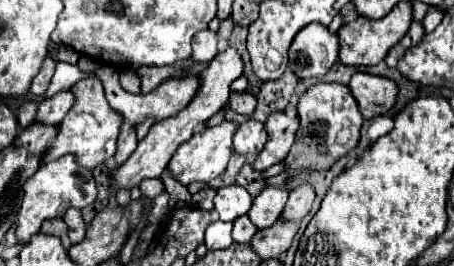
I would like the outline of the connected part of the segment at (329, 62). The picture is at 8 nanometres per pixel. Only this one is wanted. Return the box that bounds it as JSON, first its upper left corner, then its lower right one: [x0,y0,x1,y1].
[288,22,338,78]

